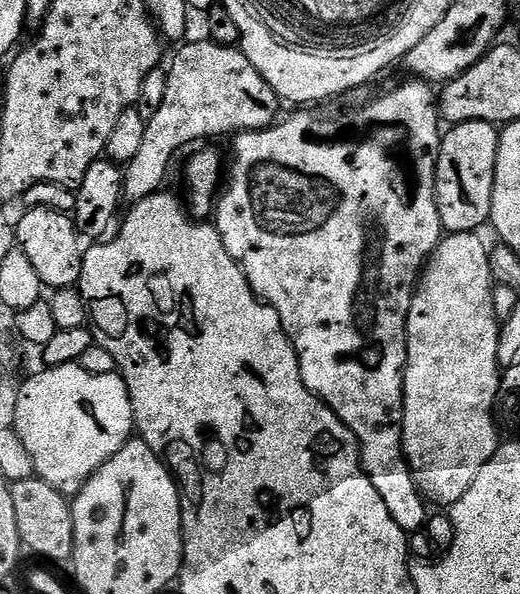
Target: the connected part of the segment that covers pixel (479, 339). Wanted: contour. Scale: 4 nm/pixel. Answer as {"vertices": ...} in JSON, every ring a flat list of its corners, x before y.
{"vertices":[[468,231,449,233,437,244,437,248,429,257,418,280,417,289,413,292,411,309,407,317,407,357,405,358,405,416,401,422,401,446,405,449,405,457,409,461,409,470,413,472,413,480,417,482,417,490,430,504,438,503,445,509,452,508,454,503,471,489,471,481,479,477,479,469,493,459,499,446,499,432,493,417,493,403,497,399,497,387,501,383,501,375,497,366,497,337,499,320,493,308,493,274,489,268,490,248,485,247,482,236]]}

